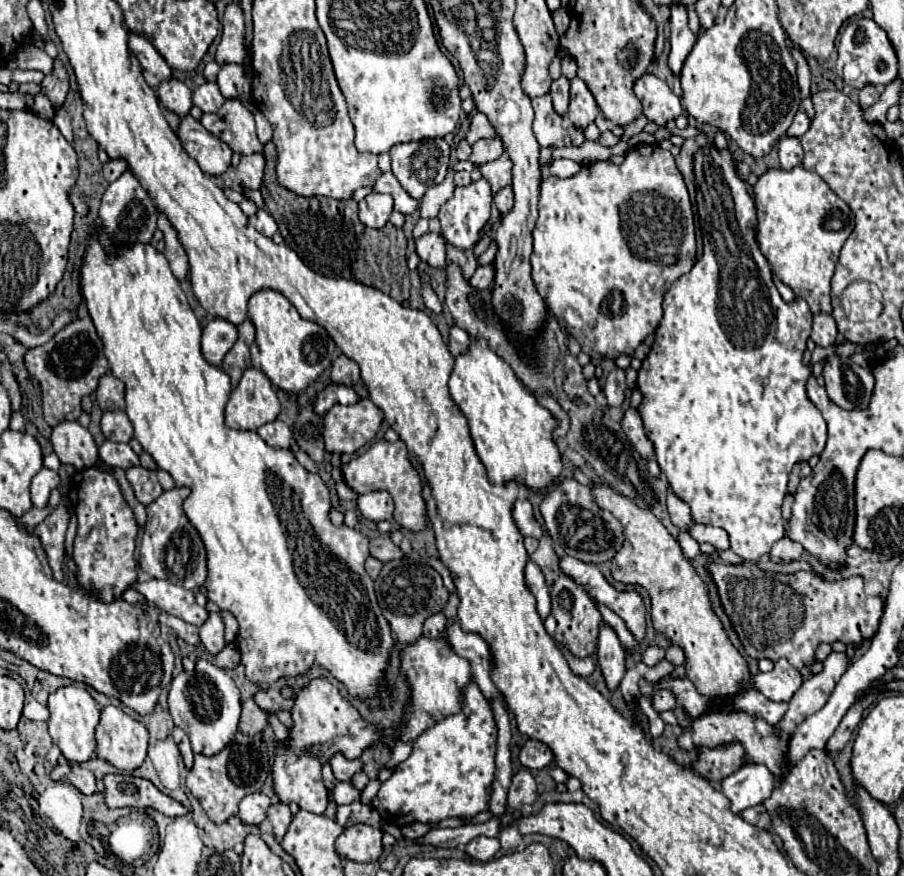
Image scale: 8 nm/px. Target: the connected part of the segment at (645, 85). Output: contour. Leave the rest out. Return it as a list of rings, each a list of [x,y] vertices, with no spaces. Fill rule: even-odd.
[[[644,75],[634,83],[634,93],[642,103],[642,113],[650,123],[664,127],[668,121],[674,121],[682,115],[680,99],[672,89],[654,75]]]

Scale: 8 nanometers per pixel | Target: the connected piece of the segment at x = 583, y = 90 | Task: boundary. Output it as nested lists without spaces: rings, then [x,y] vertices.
[[[574,77],[572,79],[572,87],[570,87],[570,109],[568,109],[568,117],[574,123],[574,127],[586,129],[596,115],[600,113],[592,93],[588,91],[586,83],[582,83],[582,79]]]

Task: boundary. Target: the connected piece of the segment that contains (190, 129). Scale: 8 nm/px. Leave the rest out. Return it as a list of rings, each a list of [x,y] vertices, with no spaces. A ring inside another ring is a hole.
[[[192,115],[180,117],[176,135],[182,143],[182,149],[192,159],[196,159],[196,163],[206,175],[212,177],[212,175],[222,175],[228,171],[232,149],[226,143],[222,143],[218,137],[210,135],[202,127],[202,123],[196,121]]]

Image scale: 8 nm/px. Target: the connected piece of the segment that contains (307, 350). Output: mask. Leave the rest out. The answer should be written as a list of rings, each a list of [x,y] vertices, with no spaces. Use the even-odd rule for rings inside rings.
[[[270,289],[254,293],[248,301],[248,317],[256,327],[258,347],[252,361],[278,389],[300,395],[330,367],[336,351],[332,337],[318,323],[302,319],[282,293]]]

